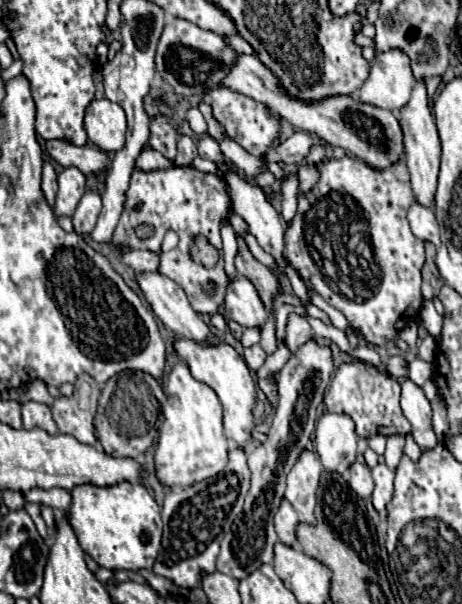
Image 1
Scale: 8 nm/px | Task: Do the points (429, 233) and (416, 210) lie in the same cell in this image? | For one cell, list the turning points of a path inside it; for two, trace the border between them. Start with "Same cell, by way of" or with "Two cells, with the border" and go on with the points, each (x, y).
Same cell, by way of (416, 223)

